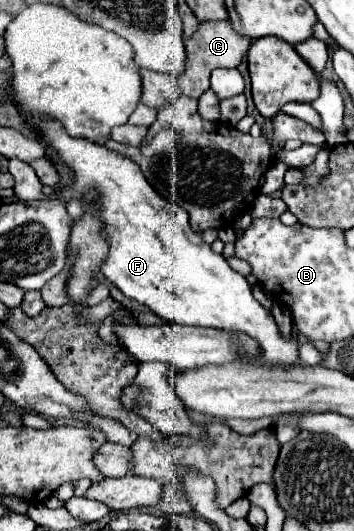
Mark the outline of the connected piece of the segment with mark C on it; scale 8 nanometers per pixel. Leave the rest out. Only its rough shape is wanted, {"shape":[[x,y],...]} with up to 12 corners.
{"shape":[[229,20],[203,22],[185,40],[181,92],[199,98],[215,68],[239,66],[251,38]]}

